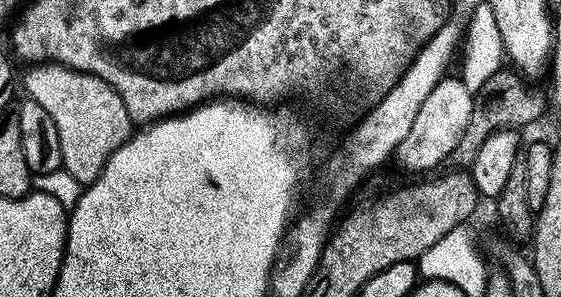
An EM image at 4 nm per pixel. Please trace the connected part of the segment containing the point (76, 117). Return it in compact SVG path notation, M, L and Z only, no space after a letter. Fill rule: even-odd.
M40 63L29 68L30 71L23 77L22 83L26 86L26 95L36 105L40 105L48 113L52 113L52 121L56 121L56 133L60 136L60 157L62 158L62 169L66 170L79 183L89 185L96 182L104 165L130 140L132 124L128 109L124 109L124 101L116 89L108 85L95 75L89 75L83 71L74 71L70 67L62 67L59 63Z

